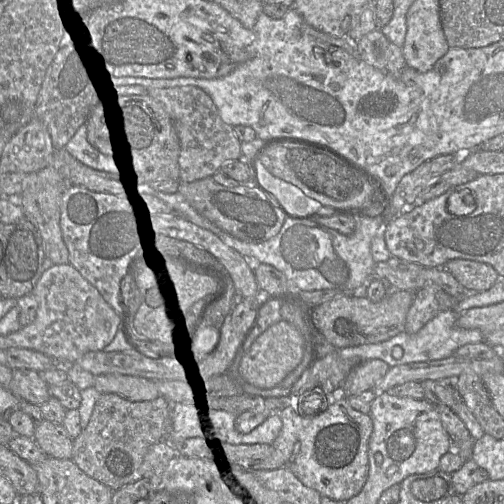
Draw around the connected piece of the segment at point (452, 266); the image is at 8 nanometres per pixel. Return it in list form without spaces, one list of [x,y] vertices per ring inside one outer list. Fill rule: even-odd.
[[[453,259],[444,268],[466,289],[467,293],[491,289],[499,279],[497,271],[489,264],[467,259]]]

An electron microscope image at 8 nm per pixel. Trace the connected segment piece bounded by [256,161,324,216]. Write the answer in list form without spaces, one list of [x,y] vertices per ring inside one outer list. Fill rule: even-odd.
[[[260,162],[256,165],[257,186],[271,194],[288,216],[305,216],[315,213],[324,206],[308,197],[296,186],[273,176]]]

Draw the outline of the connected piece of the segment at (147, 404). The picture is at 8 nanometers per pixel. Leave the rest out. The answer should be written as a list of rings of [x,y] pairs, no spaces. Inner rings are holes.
[[[114,393],[101,394],[94,406],[87,427],[74,439],[72,460],[87,475],[116,491],[127,484],[142,479],[144,457],[152,445],[164,440],[168,420],[169,401],[163,396],[150,401],[132,402]]]

